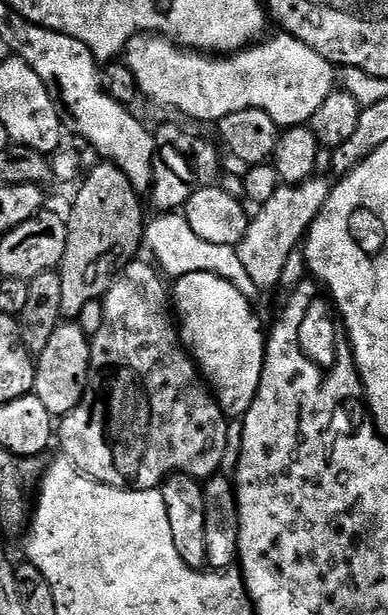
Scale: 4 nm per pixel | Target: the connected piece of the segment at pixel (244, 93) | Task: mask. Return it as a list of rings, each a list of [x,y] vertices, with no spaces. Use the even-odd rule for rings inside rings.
[[[280,32],[277,38],[269,37],[255,44],[249,44],[234,54],[213,56],[198,50],[189,50],[176,45],[170,38],[144,36],[128,43],[122,61],[128,65],[136,86],[148,98],[153,98],[162,106],[170,106],[196,122],[220,123],[230,112],[261,110],[282,128],[303,126],[311,123],[314,112],[322,108],[326,96],[337,89],[337,67],[327,62],[314,48],[302,44],[294,36]]]

